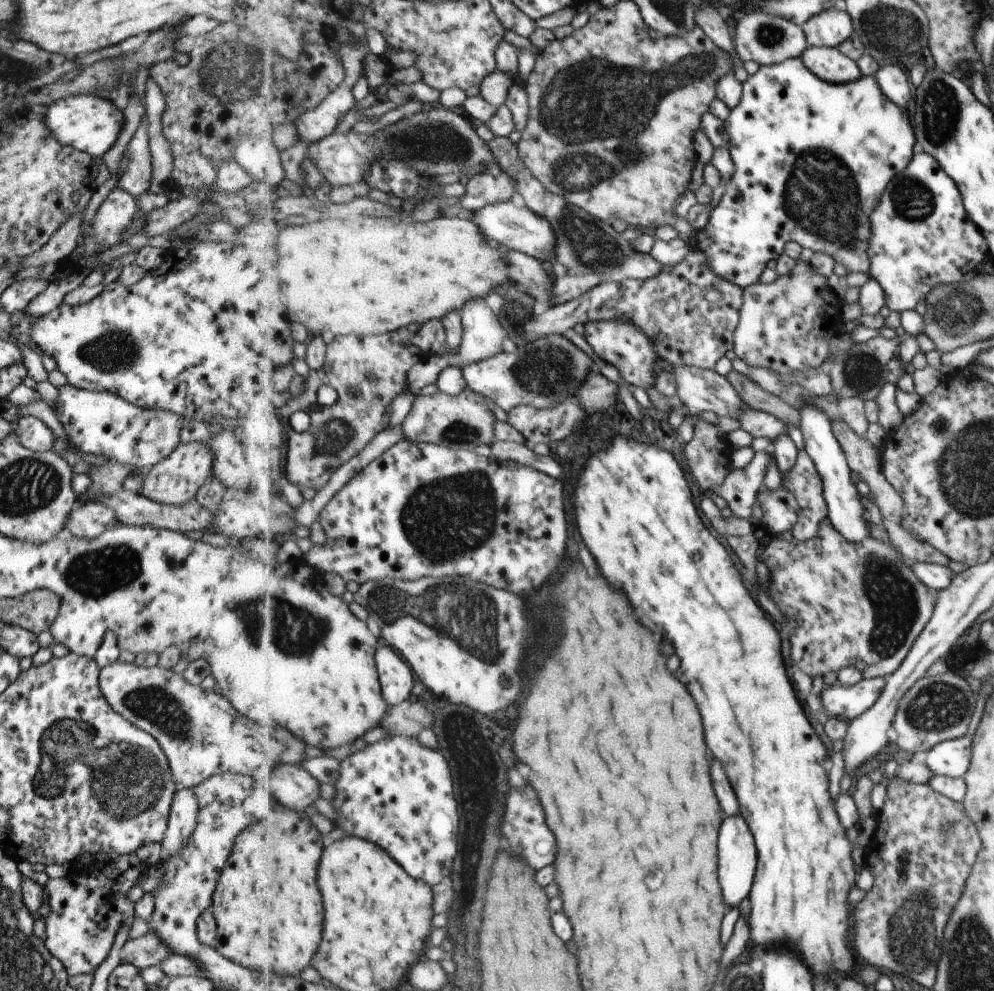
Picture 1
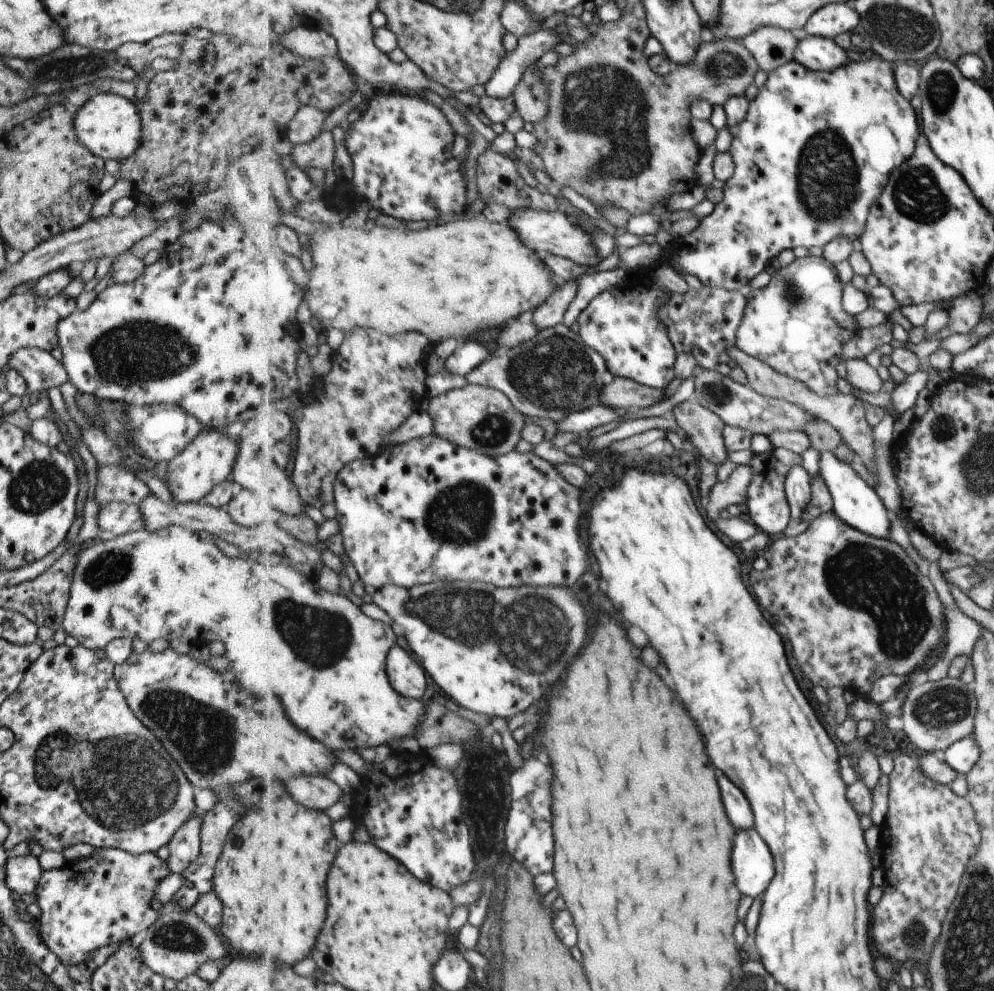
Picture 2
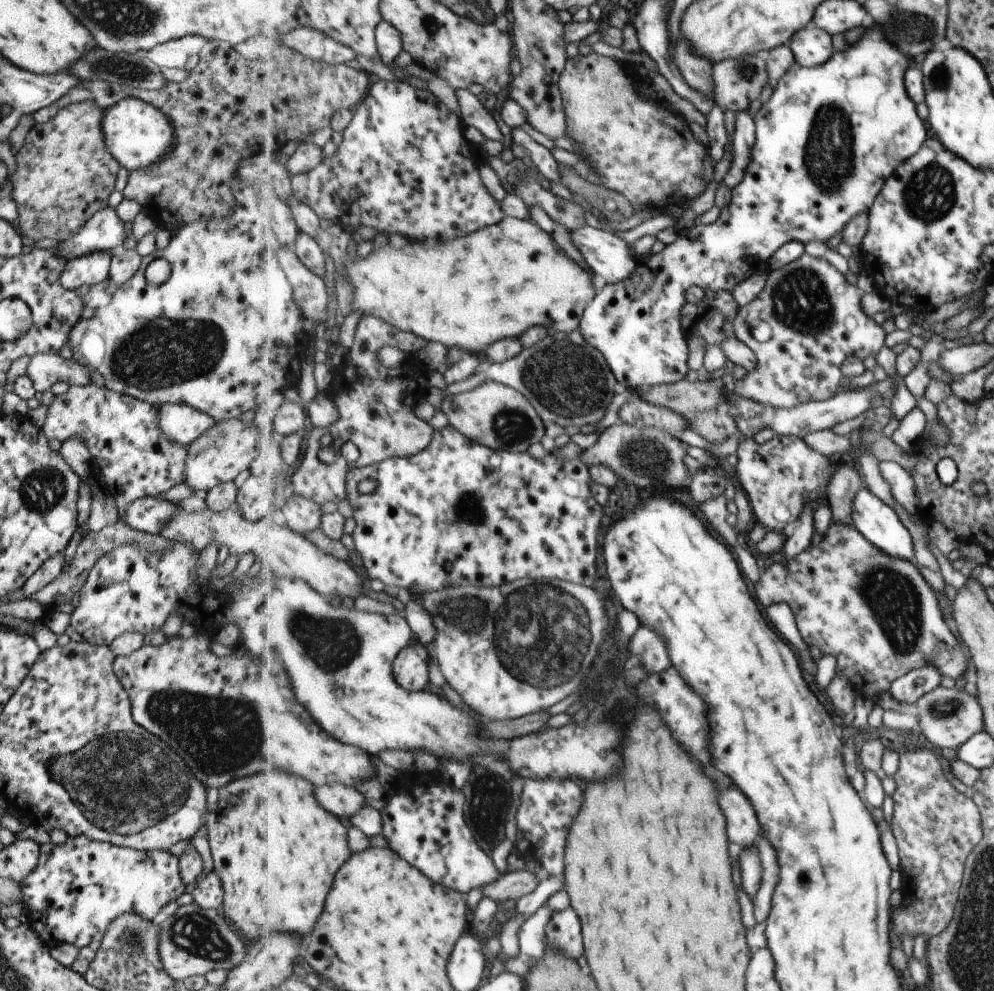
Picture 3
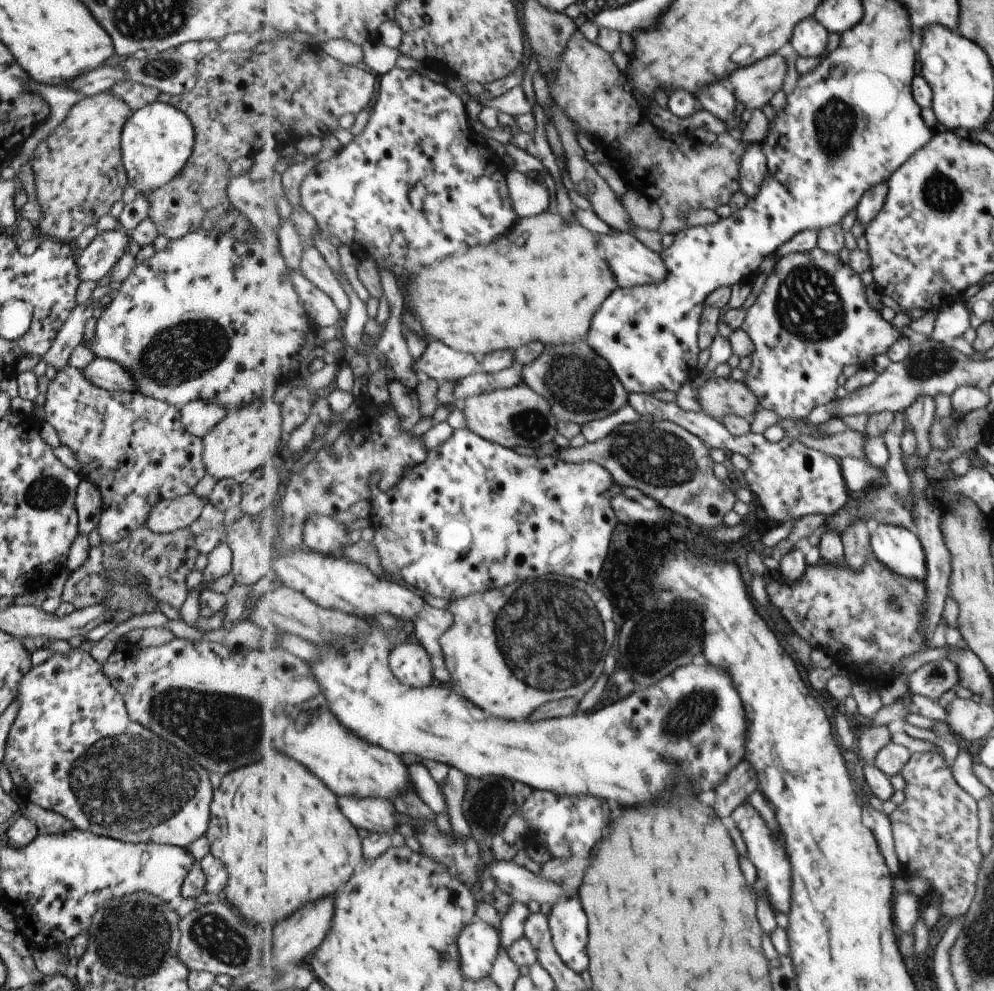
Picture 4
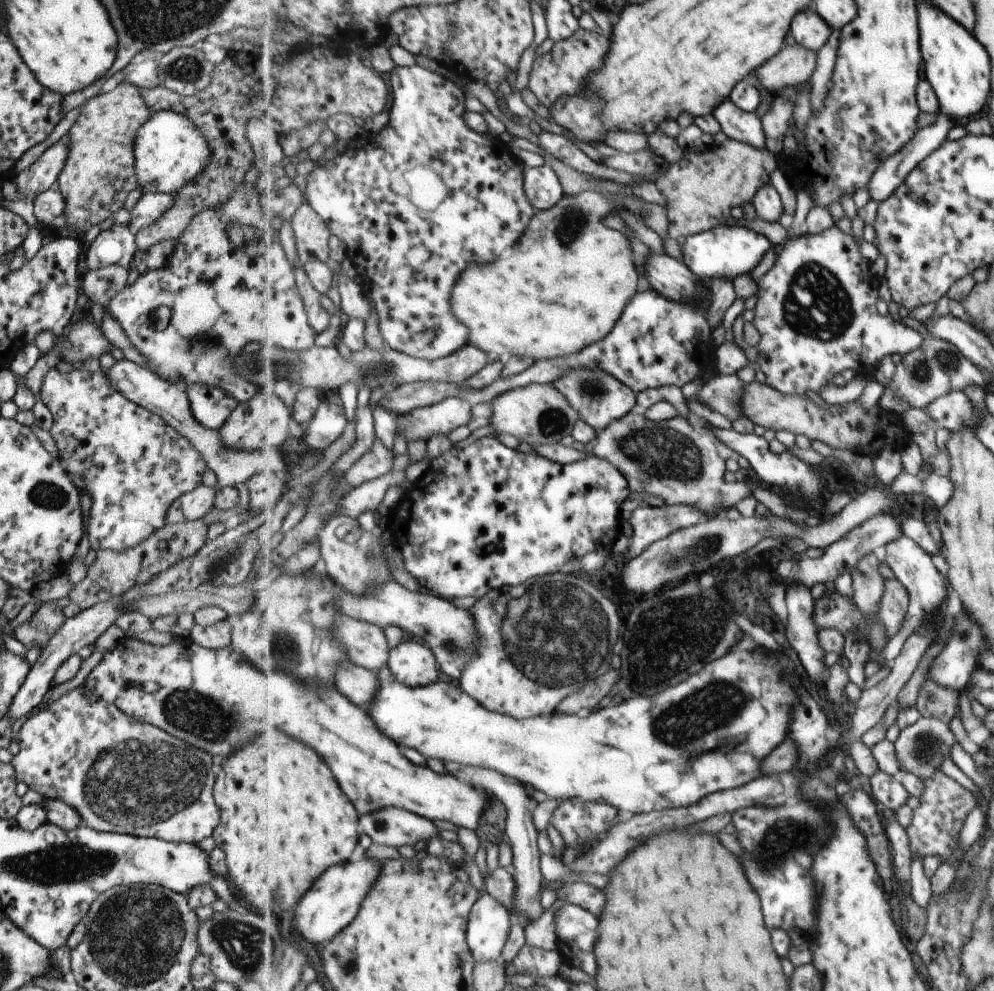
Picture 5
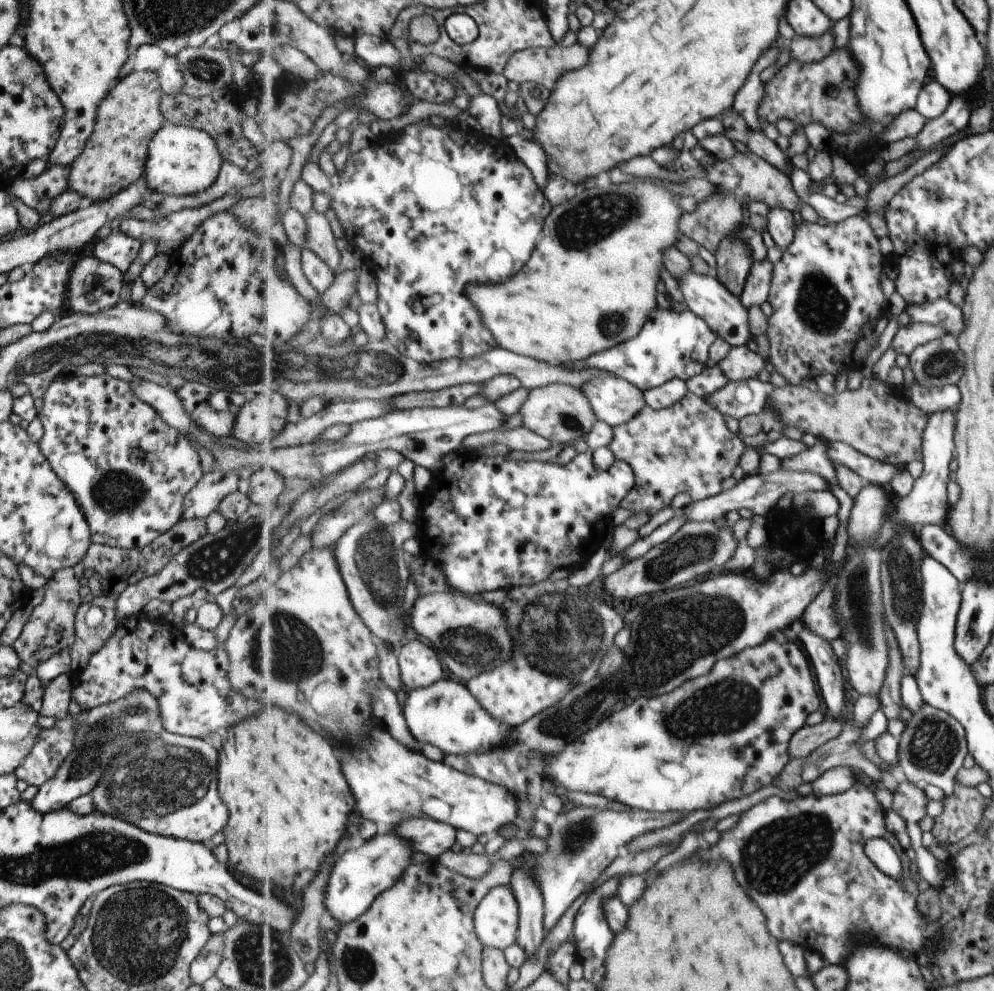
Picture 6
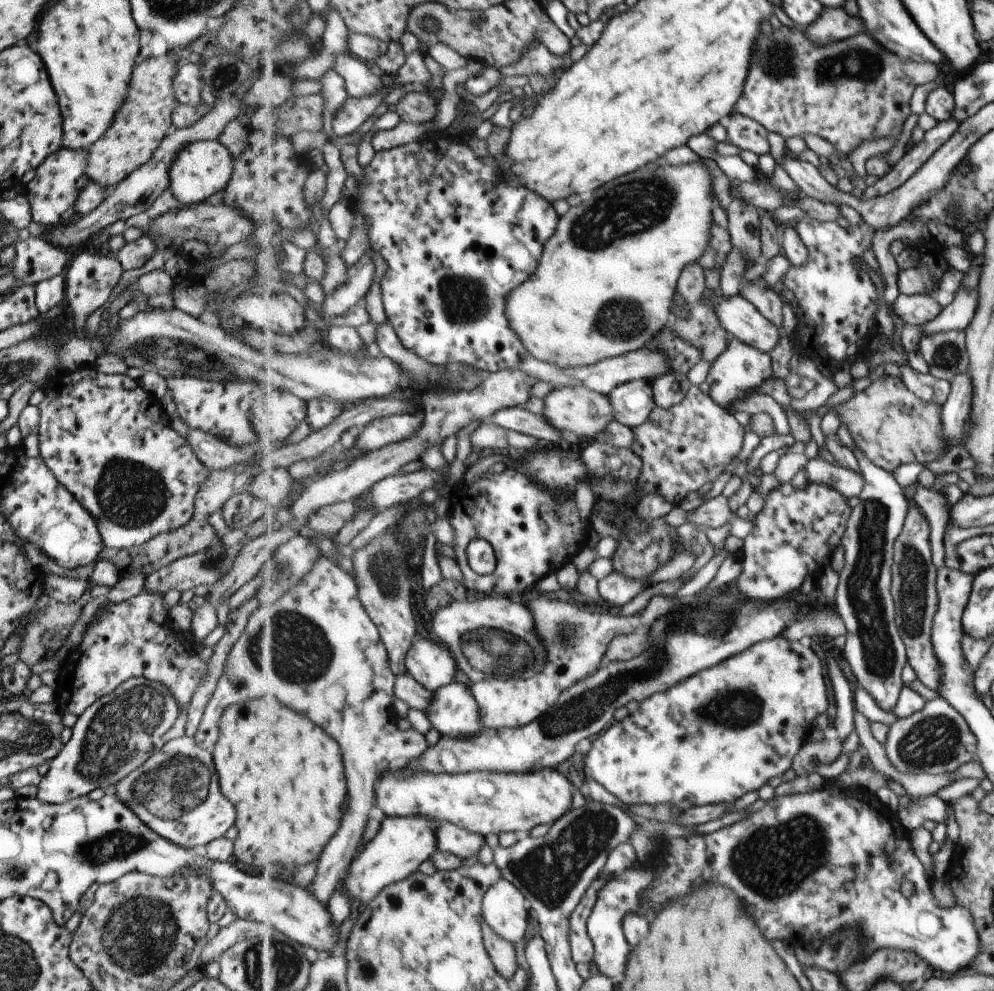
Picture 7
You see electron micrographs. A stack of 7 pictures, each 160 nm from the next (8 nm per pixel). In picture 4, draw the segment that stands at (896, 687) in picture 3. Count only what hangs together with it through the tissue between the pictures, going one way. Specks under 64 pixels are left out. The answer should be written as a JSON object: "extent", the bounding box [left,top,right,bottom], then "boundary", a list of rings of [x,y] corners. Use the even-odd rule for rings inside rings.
{"extent":[906,660,957,701],"boundary":[[[935,660],[906,677],[909,692],[937,701],[943,693],[957,685],[957,668],[951,660]]]}

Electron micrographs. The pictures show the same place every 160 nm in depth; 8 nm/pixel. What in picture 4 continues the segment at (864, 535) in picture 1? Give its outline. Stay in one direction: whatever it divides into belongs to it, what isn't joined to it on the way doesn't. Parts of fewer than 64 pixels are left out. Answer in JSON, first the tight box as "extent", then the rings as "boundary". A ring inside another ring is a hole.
{"extent":[870,523,927,581],"boundary":[[[879,523],[870,533],[873,552],[880,562],[897,574],[926,581],[927,556],[915,531],[894,523]]]}

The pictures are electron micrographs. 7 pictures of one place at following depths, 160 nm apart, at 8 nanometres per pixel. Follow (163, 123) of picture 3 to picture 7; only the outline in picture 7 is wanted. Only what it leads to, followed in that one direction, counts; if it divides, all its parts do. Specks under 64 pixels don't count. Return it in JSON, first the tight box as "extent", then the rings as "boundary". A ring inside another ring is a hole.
{"extent":[167,140,232,205],"boundary":[[[201,140],[189,142],[183,146],[175,160],[167,170],[169,178],[168,190],[177,202],[182,205],[197,205],[203,203],[209,196],[224,190],[232,172],[232,162],[229,152],[217,140]]]}

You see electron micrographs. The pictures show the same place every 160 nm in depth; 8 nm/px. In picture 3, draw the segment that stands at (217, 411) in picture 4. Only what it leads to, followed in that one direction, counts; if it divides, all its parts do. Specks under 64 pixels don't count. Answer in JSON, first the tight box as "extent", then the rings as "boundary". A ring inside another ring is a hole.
{"extent":[157,404,215,448],"boundary":[[[163,404],[157,407],[157,426],[163,438],[171,444],[187,448],[215,422],[209,414],[194,410],[191,406]]]}

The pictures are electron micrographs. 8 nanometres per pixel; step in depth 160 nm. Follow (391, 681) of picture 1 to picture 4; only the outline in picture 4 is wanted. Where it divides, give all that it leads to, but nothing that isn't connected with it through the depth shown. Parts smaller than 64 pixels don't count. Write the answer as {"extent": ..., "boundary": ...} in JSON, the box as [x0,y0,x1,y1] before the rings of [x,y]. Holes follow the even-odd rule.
{"extent":[390,642,434,688],"boundary":[[[402,642],[390,656],[391,671],[395,677],[415,688],[431,686],[434,664],[425,647],[418,642]]]}

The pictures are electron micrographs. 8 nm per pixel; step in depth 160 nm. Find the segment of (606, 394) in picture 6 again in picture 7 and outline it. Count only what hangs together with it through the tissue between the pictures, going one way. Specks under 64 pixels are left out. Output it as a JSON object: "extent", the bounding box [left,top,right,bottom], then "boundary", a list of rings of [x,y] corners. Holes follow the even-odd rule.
{"extent":[608,379,656,428],"boundary":[[[647,379],[617,386],[608,396],[615,410],[615,421],[629,428],[642,426],[656,407],[653,381]]]}

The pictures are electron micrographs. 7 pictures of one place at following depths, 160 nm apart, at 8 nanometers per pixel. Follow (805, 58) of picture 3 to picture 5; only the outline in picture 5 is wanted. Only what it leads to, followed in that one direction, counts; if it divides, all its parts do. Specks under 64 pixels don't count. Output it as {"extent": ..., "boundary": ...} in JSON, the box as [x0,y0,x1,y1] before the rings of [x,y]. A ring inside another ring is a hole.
{"extent":[790,7,833,51],"boundary":[[[811,7],[793,20],[790,31],[797,39],[797,43],[806,46],[809,50],[817,51],[827,44],[833,28]]]}

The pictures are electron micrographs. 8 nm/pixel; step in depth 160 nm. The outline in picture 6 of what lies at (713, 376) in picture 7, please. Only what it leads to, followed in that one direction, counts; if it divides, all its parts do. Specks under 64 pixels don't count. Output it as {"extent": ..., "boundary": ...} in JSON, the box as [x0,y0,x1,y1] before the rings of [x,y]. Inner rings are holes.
{"extent":[718,345,770,382],"boundary":[[[745,345],[731,347],[728,355],[718,363],[718,366],[728,382],[731,382],[757,379],[766,364],[770,364],[768,360]]]}

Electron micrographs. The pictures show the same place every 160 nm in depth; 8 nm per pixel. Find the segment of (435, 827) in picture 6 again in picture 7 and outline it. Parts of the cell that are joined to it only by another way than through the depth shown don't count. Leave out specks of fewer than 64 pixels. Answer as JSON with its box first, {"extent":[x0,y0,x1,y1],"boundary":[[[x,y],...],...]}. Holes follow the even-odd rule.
{"extent":[437,822,487,858],"boundary":[[[437,822],[437,838],[441,852],[449,852],[461,858],[477,857],[481,848],[487,845],[485,836],[475,834],[451,822]]]}

